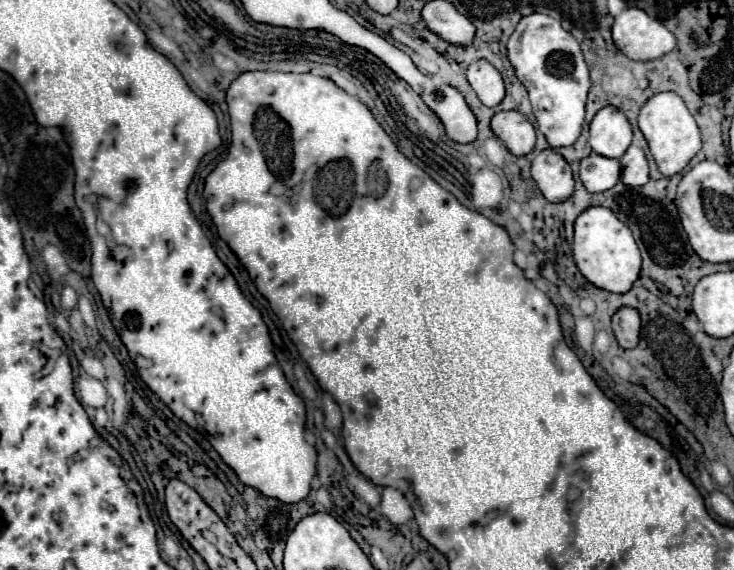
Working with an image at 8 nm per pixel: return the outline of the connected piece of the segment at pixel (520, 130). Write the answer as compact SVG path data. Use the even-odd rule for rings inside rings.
M518 110L496 112L492 116L490 128L494 136L498 136L514 156L528 156L532 152L536 132L522 112Z

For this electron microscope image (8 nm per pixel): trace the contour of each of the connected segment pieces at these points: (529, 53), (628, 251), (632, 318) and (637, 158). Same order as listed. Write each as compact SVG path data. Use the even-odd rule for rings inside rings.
M548 14L524 16L508 40L508 60L530 96L538 130L552 148L572 146L584 122L584 104L590 88L588 68L576 38L566 32L559 19Z
M594 206L584 210L574 222L574 260L578 270L596 288L624 294L632 288L640 272L640 250L630 230L612 214L612 210Z
M632 308L618 310L612 316L612 330L622 348L636 348L640 334L640 316Z
M630 146L626 150L626 154L620 158L620 166L622 166L622 182L626 186L644 186L648 182L648 160L642 152L642 148L638 146Z

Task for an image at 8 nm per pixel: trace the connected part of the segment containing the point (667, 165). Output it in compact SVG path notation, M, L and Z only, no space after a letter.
M660 92L646 100L638 114L638 126L648 142L650 154L664 176L674 176L700 152L700 130L694 116L688 112L684 100L674 92Z

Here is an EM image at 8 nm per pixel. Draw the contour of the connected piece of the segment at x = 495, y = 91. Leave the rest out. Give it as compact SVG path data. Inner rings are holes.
M476 60L468 66L466 78L472 86L472 90L476 92L476 96L480 98L480 102L484 106L498 106L504 98L504 82L500 72L486 60Z

